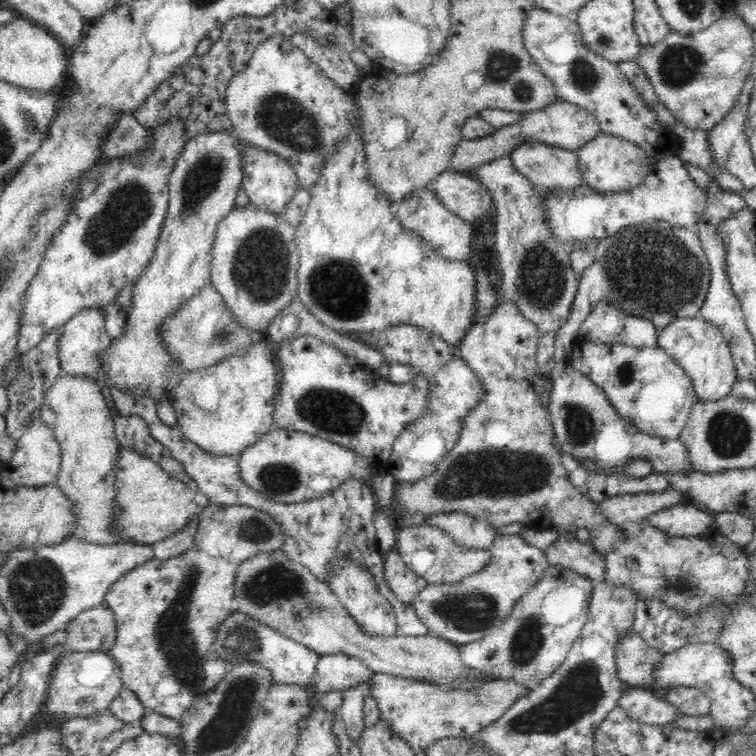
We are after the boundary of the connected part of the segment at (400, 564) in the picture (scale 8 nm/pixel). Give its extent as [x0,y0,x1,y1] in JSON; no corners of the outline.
[383,547,427,603]

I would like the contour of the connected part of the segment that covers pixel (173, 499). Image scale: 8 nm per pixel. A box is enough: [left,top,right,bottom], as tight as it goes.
[114,447,209,545]

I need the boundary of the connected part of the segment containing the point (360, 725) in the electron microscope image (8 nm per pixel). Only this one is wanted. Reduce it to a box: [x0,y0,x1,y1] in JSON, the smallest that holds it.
[337,683,368,744]

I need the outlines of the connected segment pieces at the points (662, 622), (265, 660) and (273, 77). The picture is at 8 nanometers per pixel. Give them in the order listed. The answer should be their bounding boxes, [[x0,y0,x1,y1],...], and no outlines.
[[632,599,732,653],[211,608,321,685],[225,35,352,191]]

